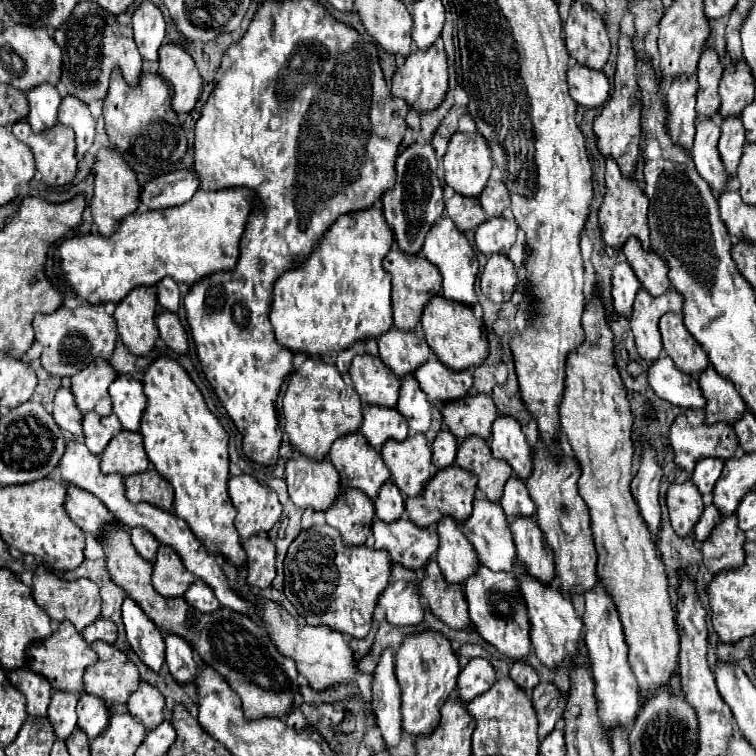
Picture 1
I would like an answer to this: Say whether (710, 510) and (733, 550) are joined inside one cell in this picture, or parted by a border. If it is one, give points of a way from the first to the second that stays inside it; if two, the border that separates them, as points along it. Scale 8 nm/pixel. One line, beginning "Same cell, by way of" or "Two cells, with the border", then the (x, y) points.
Two cells, with the border (703, 542), (705, 542), (707, 540), (707, 537), (711, 535), (713, 529), (717, 526), (717, 523), (719, 523), (719, 521), (722, 521), (723, 517)

